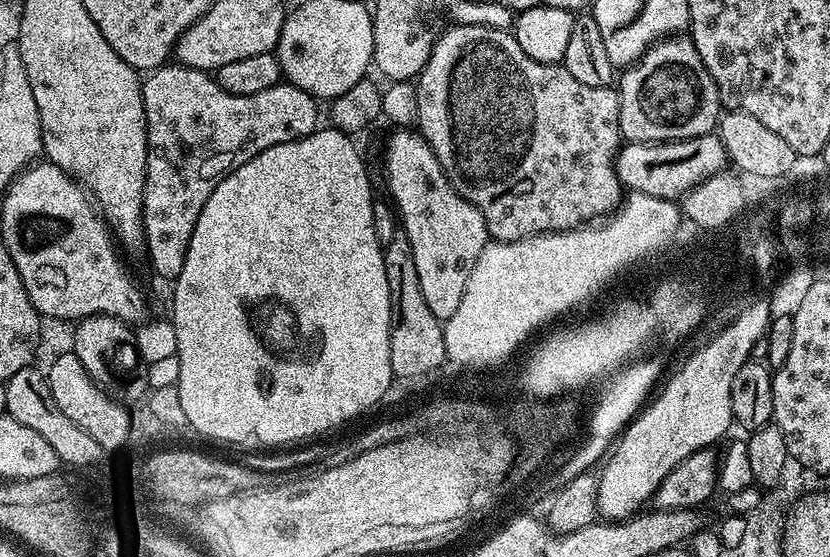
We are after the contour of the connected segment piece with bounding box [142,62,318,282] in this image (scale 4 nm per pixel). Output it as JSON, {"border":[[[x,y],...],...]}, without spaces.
{"border":[[[169,62],[163,68],[153,68],[143,77],[142,102],[148,131],[148,165],[144,183],[144,248],[148,252],[153,270],[162,279],[175,282],[178,274],[182,274],[182,266],[186,266],[186,250],[190,246],[198,214],[202,214],[202,206],[206,206],[206,198],[214,194],[214,190],[228,173],[250,162],[250,158],[262,154],[262,150],[301,140],[317,131],[318,101],[306,90],[295,88],[287,82],[275,84],[270,90],[262,90],[262,94],[226,94],[209,73],[197,68],[187,68],[179,62]]]}

